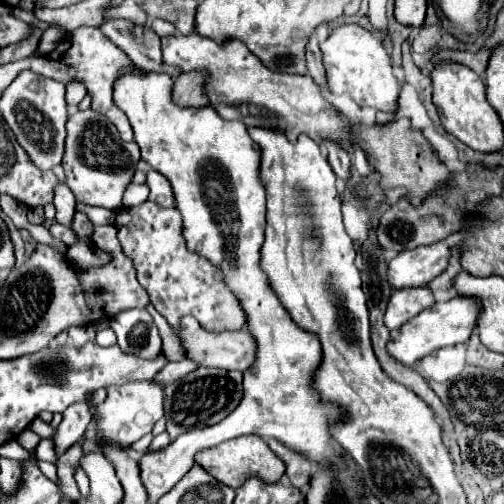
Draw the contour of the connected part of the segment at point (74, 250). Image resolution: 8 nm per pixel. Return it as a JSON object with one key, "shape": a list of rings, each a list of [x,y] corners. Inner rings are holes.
{"shape":[[[77,236],[75,244],[71,244],[67,248],[67,258],[77,266],[77,268],[89,268],[95,264],[103,264],[107,260],[107,256],[101,250],[95,250],[89,242],[81,240]]]}

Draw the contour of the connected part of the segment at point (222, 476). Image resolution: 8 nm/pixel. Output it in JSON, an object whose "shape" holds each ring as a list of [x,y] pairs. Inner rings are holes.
{"shape":[[[239,436],[235,440],[227,440],[215,448],[207,448],[195,456],[195,462],[201,464],[213,478],[227,484],[229,488],[239,488],[247,478],[257,476],[265,482],[279,482],[285,474],[285,462],[267,446],[267,442],[259,436]]]}

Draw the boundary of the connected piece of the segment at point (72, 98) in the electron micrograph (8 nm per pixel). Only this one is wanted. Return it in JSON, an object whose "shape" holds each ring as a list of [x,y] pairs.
{"shape":[[[72,82],[66,86],[66,102],[68,106],[77,106],[86,96],[87,91],[85,86],[79,82]]]}

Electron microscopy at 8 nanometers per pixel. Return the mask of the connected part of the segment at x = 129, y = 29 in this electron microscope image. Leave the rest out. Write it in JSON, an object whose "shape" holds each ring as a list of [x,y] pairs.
{"shape":[[[103,20],[101,32],[119,46],[127,56],[131,56],[133,64],[153,72],[165,72],[171,78],[177,78],[181,70],[177,66],[167,66],[163,62],[159,36],[151,28],[135,26],[131,20]]]}

